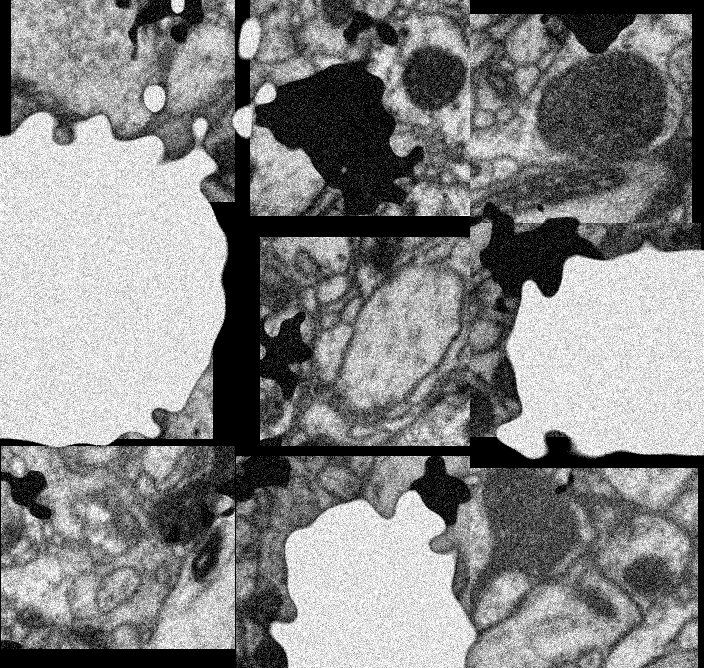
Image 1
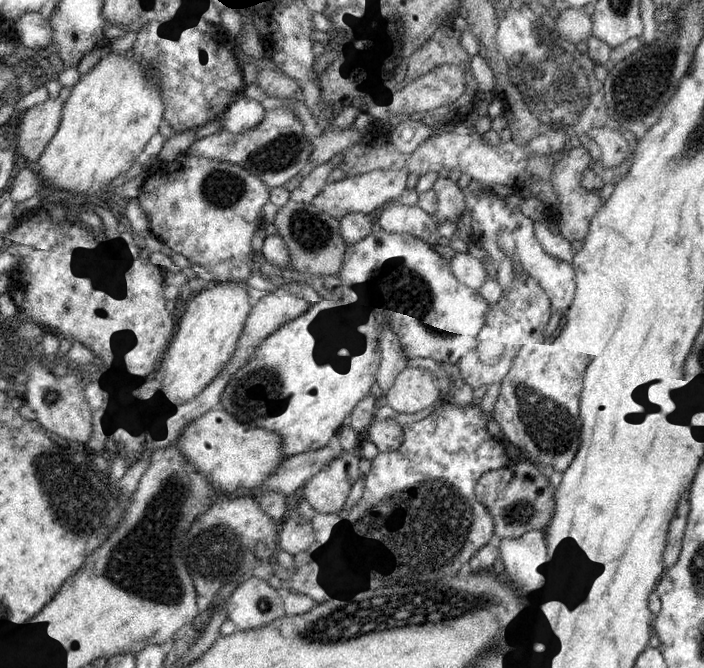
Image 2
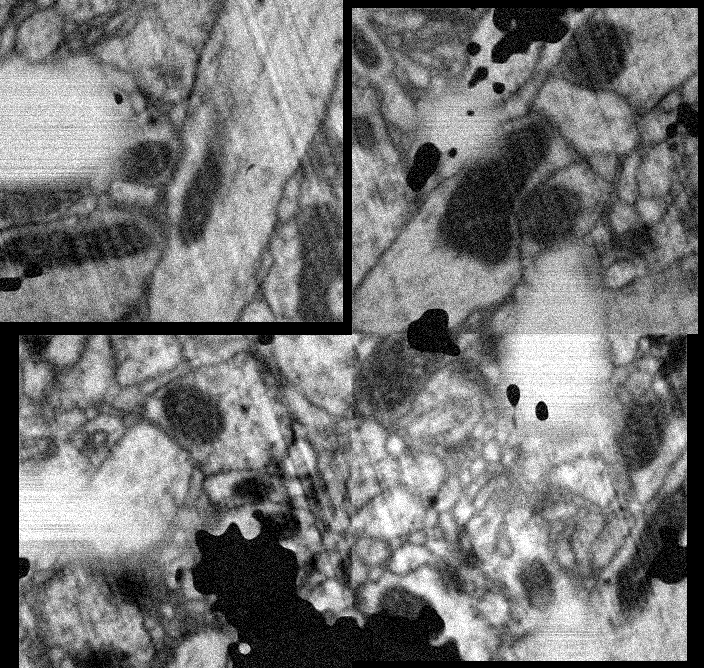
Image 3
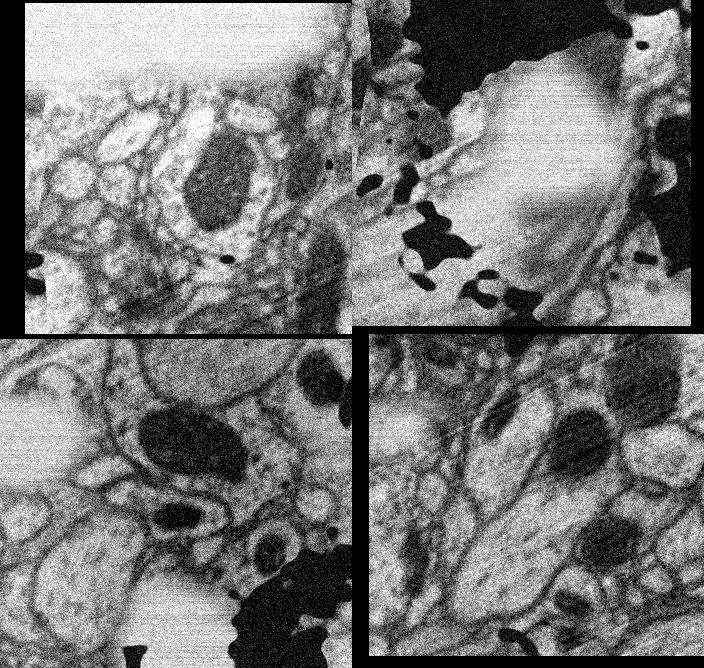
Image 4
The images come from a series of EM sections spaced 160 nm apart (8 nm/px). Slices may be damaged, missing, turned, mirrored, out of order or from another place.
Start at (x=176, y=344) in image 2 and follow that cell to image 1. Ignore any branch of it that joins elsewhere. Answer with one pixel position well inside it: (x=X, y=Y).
(x=204, y=64)

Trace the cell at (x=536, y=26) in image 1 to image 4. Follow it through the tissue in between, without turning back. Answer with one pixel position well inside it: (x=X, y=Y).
(x=688, y=538)

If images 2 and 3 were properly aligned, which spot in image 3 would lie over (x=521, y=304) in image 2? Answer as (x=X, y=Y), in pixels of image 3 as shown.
(x=527, y=634)

